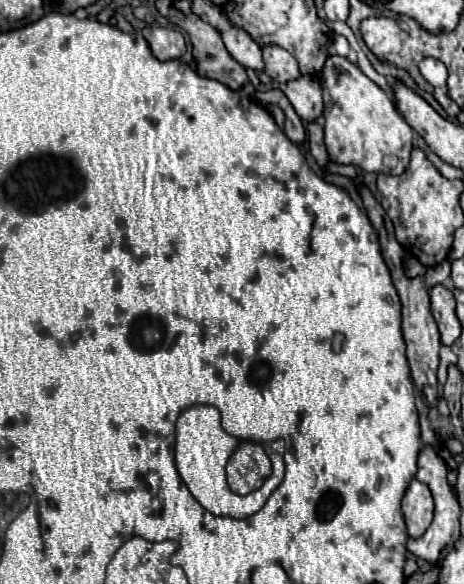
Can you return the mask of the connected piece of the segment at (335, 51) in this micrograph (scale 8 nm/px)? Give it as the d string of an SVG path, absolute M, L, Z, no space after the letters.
M334 35L328 45L329 55L340 55L346 57L350 51L348 40L342 35Z

